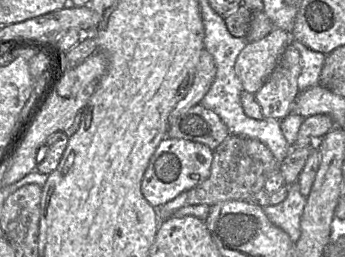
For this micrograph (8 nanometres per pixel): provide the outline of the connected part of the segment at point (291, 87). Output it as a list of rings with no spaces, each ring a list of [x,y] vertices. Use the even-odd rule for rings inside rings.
[[[290,42],[271,75],[254,94],[265,118],[283,120],[292,112],[300,94],[298,78],[301,67],[301,55]]]

